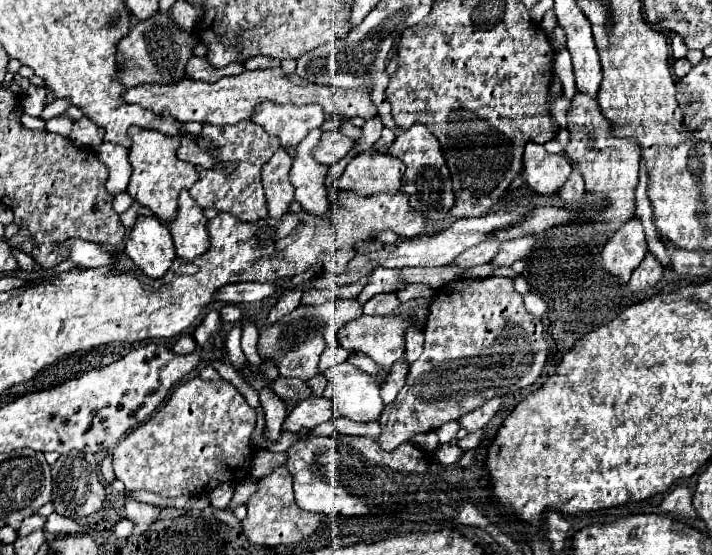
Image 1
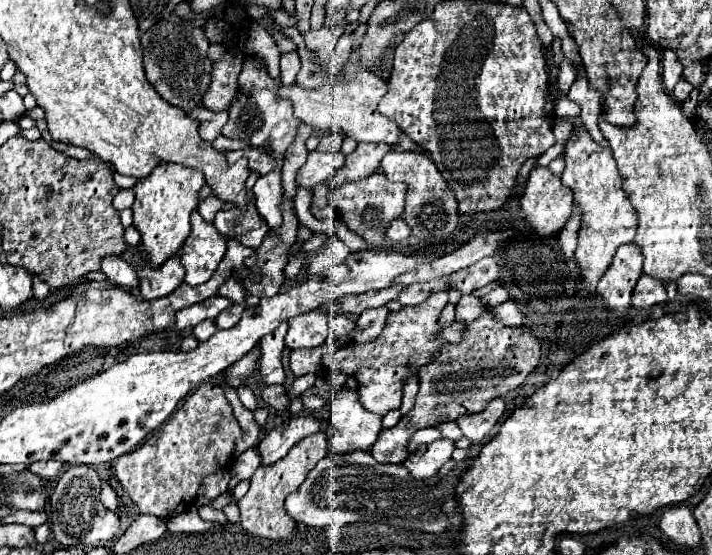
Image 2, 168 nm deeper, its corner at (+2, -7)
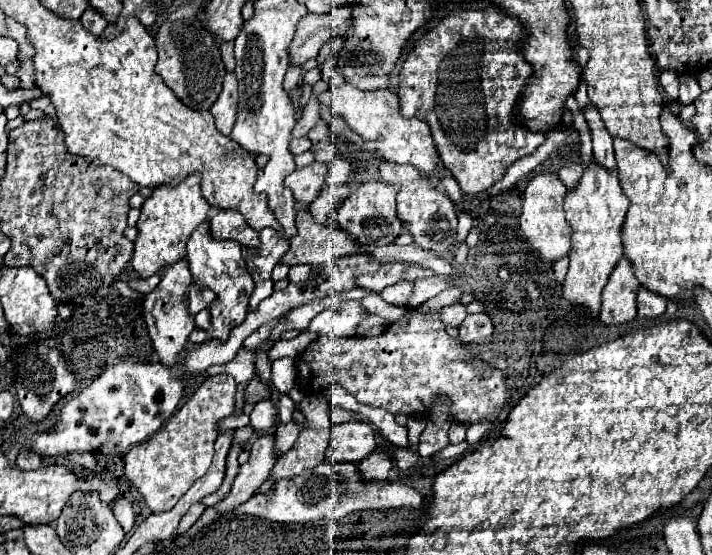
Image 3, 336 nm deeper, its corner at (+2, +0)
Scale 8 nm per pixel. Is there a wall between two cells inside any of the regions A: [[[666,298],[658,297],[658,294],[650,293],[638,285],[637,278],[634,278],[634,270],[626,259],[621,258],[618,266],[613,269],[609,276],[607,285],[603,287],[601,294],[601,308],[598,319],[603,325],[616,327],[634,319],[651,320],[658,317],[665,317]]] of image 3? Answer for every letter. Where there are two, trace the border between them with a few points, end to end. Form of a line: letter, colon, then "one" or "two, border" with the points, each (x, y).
A: two, border (641, 289), (635, 298), (635, 316), (637, 318)

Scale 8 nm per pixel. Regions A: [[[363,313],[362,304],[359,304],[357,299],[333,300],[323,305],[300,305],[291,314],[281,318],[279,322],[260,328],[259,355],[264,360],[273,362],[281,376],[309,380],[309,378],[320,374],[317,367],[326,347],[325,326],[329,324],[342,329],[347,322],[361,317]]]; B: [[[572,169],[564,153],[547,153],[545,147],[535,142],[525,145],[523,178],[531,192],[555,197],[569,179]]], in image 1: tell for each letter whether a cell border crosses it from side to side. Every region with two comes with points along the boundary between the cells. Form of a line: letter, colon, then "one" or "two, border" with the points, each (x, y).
A: one
B: one

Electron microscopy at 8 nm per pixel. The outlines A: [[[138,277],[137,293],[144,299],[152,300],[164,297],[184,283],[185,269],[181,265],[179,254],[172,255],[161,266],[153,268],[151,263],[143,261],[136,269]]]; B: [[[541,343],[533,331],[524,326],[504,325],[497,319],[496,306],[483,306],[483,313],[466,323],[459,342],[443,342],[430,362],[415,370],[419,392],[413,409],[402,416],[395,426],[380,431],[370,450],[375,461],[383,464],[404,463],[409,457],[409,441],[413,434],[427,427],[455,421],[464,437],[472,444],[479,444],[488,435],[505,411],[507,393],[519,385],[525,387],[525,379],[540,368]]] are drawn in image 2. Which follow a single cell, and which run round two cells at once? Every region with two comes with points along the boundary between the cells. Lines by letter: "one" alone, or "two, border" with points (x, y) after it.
A: one
B: two, border (504, 399), (501, 396), (497, 396), (478, 412), (461, 416), (457, 422)

